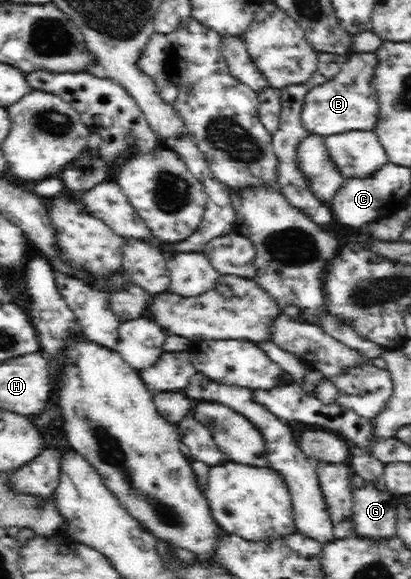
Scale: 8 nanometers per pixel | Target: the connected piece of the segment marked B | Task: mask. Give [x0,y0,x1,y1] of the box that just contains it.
[301,51,380,136]

